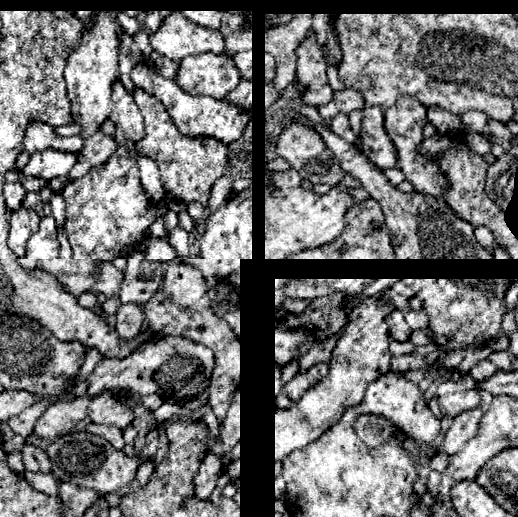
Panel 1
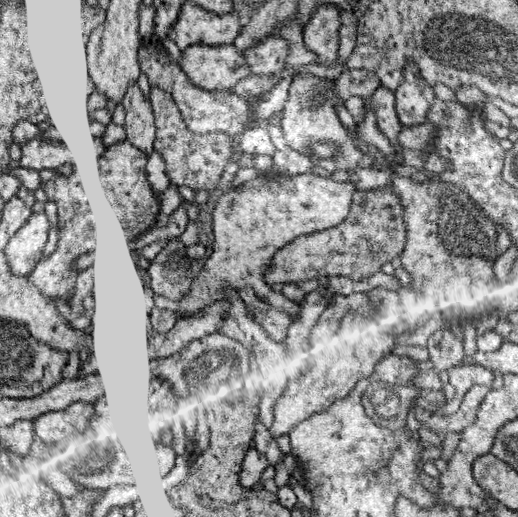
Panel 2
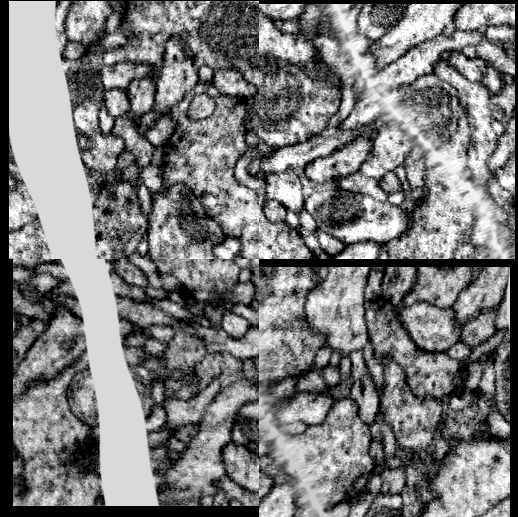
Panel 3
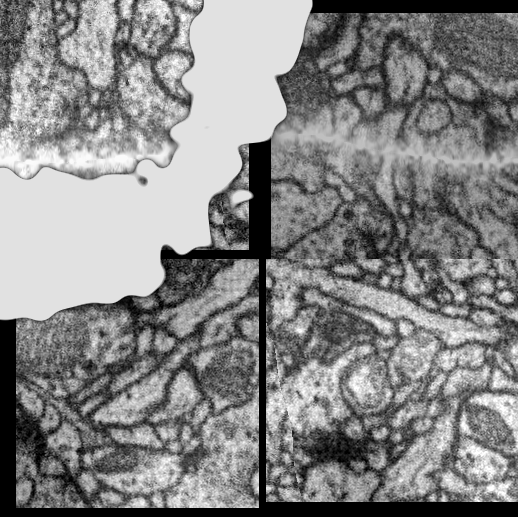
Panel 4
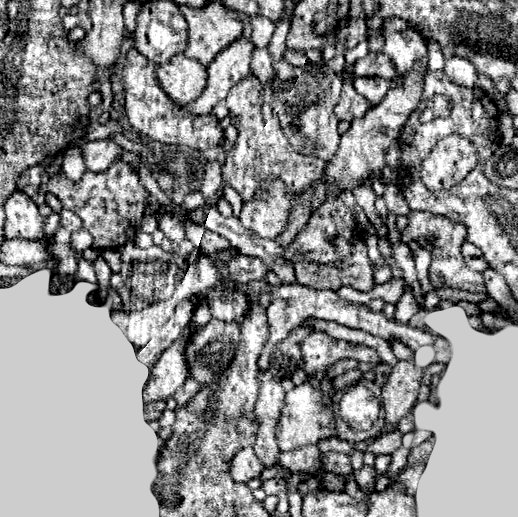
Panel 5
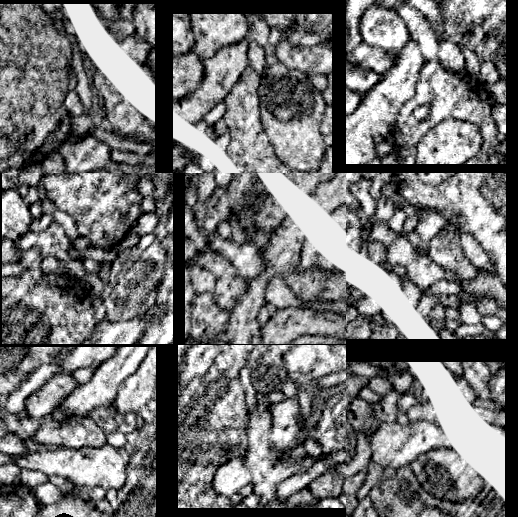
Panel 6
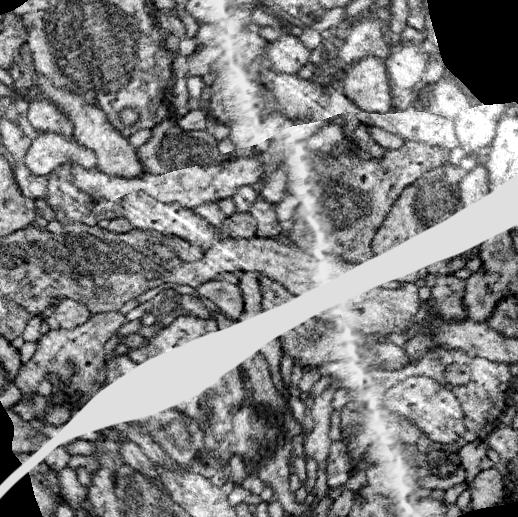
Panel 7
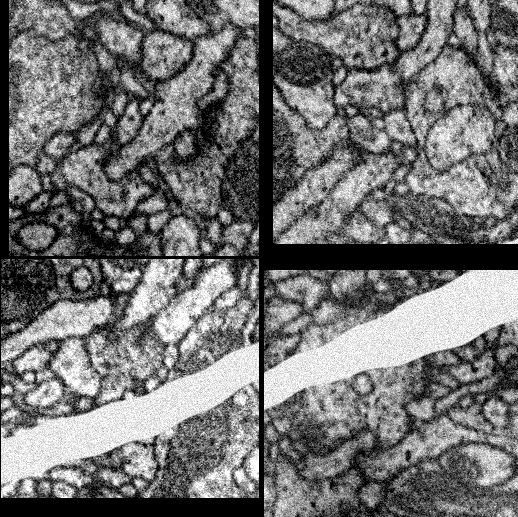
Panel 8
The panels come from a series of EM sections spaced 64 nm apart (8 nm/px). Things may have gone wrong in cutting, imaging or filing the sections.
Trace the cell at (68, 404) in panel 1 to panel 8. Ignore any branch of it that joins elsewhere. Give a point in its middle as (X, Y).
(157, 288)

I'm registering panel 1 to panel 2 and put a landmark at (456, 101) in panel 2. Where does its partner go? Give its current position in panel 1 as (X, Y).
(450, 117)

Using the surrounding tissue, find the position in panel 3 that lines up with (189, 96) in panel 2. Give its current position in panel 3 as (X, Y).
(414, 355)

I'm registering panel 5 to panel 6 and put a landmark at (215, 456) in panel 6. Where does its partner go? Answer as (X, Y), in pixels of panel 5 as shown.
(233, 442)

